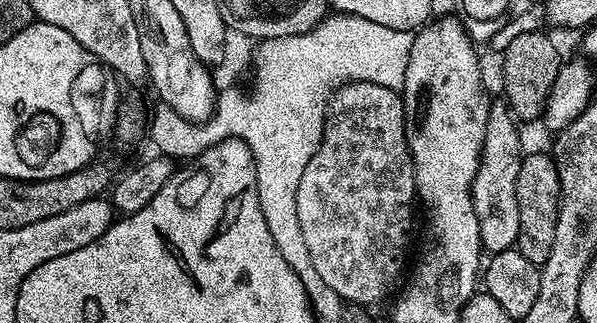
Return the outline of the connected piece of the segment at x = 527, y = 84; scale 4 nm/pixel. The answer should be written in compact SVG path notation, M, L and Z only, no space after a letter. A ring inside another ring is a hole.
M537 29L512 39L508 47L502 50L502 85L506 95L505 102L511 114L517 120L536 121L545 112L547 97L550 94L552 83L556 81L559 67L562 62L555 43Z

